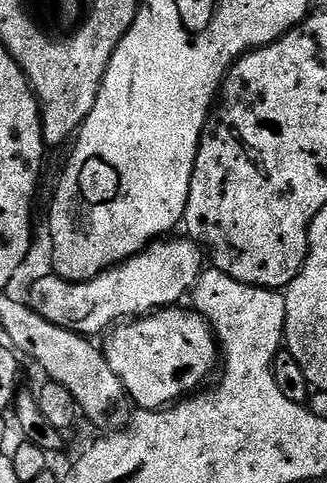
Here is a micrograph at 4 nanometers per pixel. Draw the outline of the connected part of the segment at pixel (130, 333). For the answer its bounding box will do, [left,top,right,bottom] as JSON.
[102,308,218,409]

